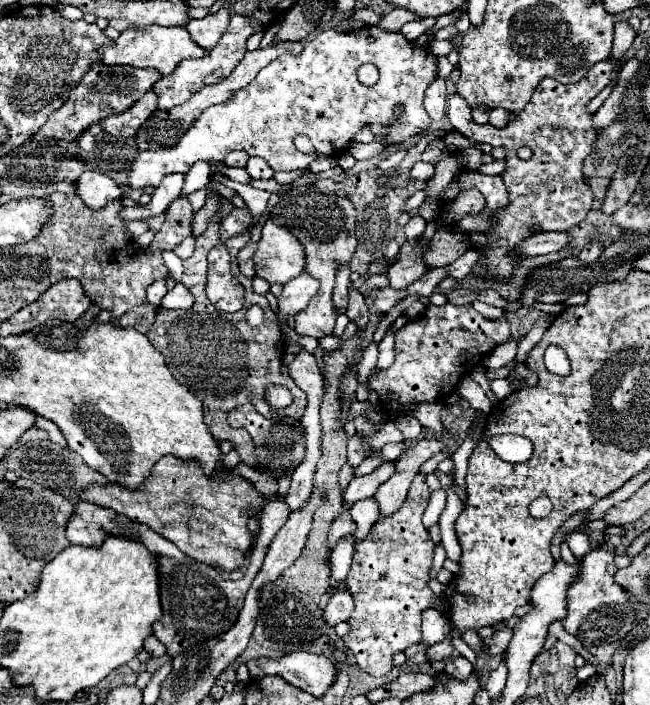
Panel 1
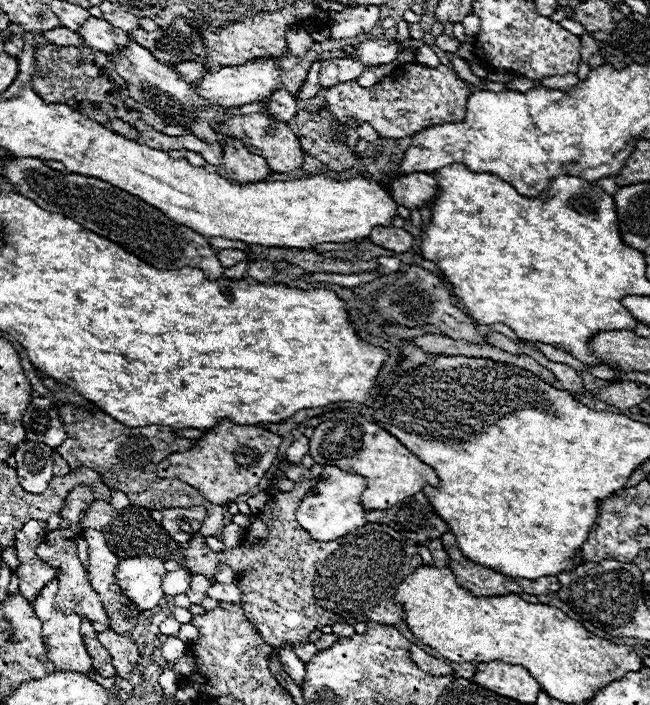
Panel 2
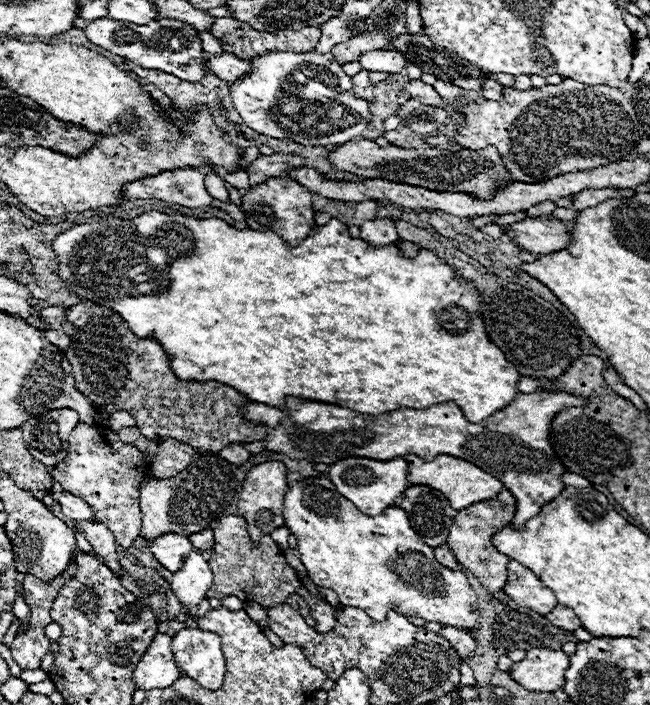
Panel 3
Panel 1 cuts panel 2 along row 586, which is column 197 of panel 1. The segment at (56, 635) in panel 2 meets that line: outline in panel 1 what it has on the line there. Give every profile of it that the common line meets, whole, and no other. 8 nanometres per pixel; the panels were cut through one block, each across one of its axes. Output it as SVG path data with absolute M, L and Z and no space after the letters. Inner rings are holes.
M154 26L152 28L142 28L142 30L124 30L120 38L116 40L114 46L102 48L102 62L106 64L128 64L134 68L154 68L162 72L164 76L174 72L176 66L186 60L186 58L202 58L206 56L208 50L200 48L188 34L186 28L164 28L164 26Z

